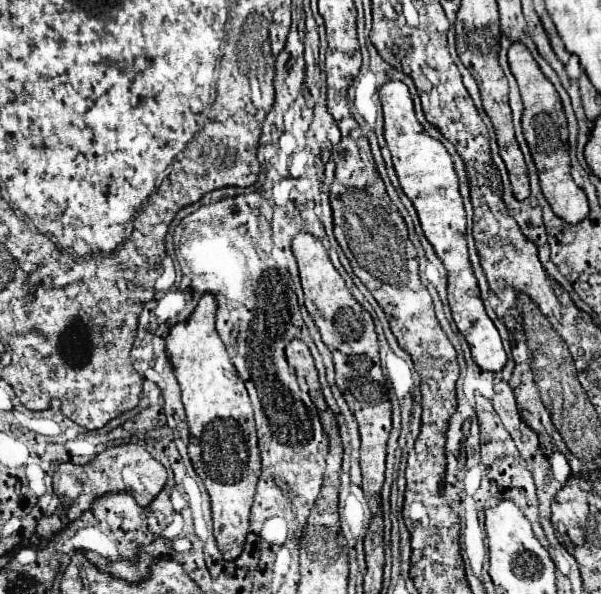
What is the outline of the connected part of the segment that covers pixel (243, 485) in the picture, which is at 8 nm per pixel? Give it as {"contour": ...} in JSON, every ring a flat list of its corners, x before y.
{"contour":[[205,294,195,312,185,322,175,324,165,340,167,356,181,386,183,406,187,412,191,432,189,458,211,498,217,546,225,560,235,560,245,546,249,510,261,474,261,458,253,408,245,384,239,380,237,370,227,356,225,344,215,330,215,298]]}

